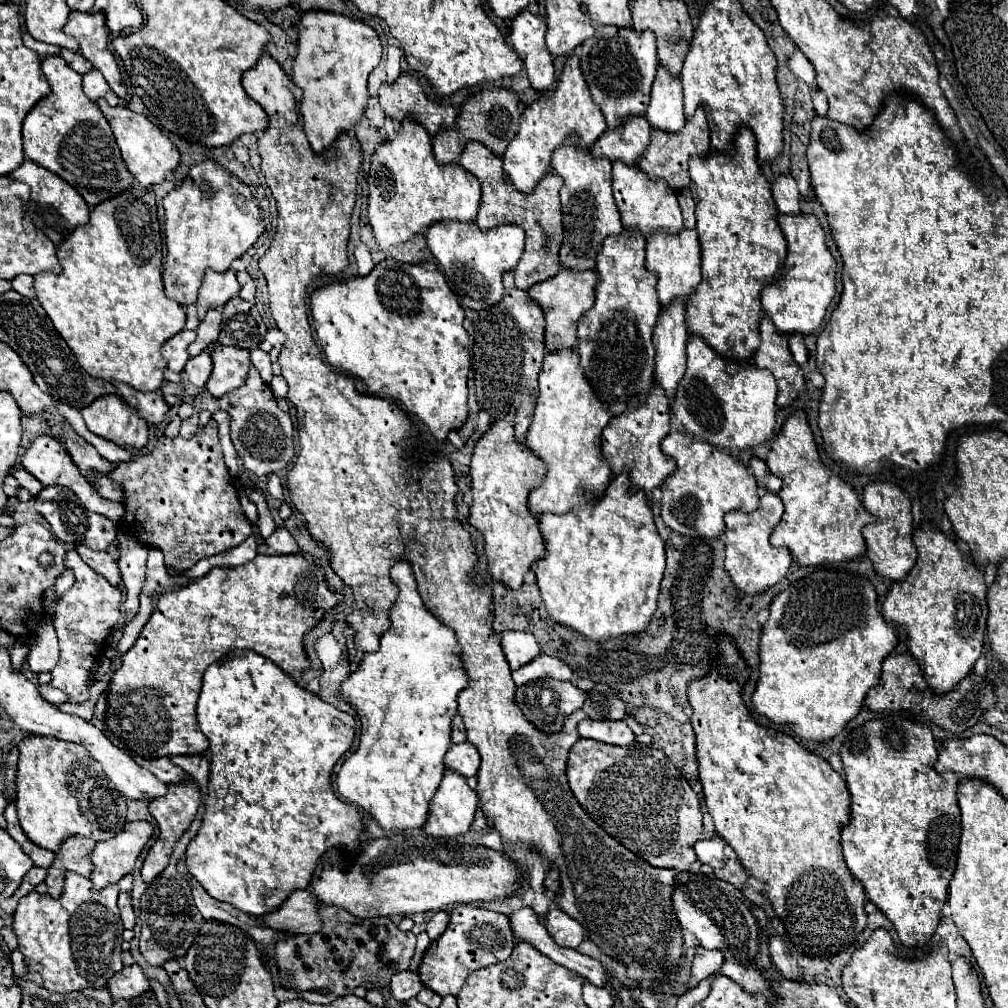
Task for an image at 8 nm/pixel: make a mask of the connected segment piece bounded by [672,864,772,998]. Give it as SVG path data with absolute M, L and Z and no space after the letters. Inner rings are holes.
M698 864L692 866L688 872L676 872L674 890L672 890L672 906L682 930L694 932L700 944L712 944L714 948L724 952L724 972L728 978L734 978L744 990L752 994L764 994L772 998L772 992L764 980L764 970L772 966L768 956L768 920L764 910L750 902L742 890L734 888L732 884L718 880L716 876L706 876L698 872ZM748 930L756 930L756 936L748 936Z

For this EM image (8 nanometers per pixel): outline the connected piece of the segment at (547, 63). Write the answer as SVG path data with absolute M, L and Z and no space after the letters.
M522 10L510 26L510 42L524 62L524 70L534 90L546 90L554 82L552 54L544 44L546 22L528 10Z

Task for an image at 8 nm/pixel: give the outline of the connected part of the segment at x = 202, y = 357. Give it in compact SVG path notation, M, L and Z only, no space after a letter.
M204 350L200 352L198 356L192 356L186 366L184 366L184 372L188 376L188 380L194 384L194 386L204 386L212 374L212 356L210 356L210 350Z

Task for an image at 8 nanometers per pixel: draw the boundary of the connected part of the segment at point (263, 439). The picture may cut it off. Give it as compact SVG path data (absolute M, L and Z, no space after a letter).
M254 366L248 372L246 384L234 392L228 392L220 400L220 406L230 416L232 442L246 470L256 476L270 476L290 464L290 460L294 458L294 430L290 414L278 408L272 390L260 380L260 374Z

